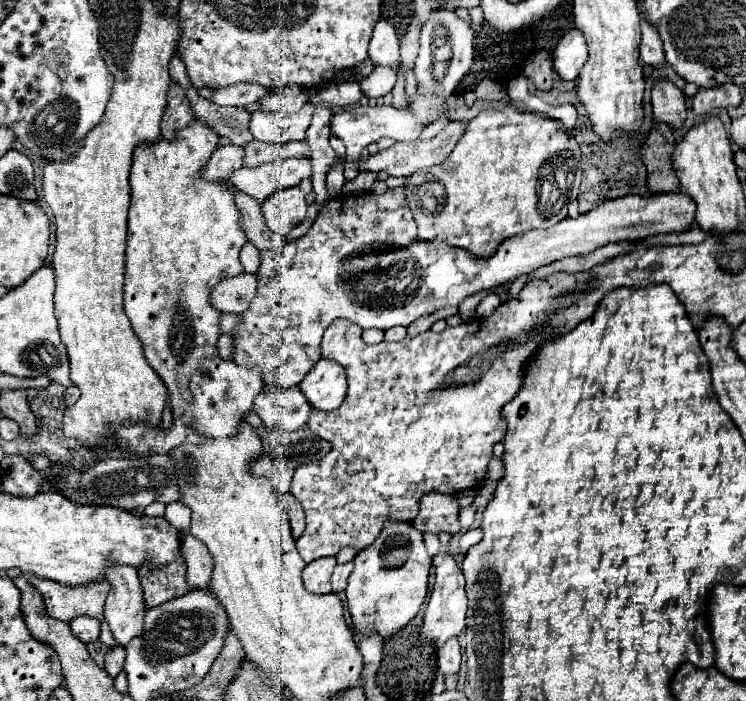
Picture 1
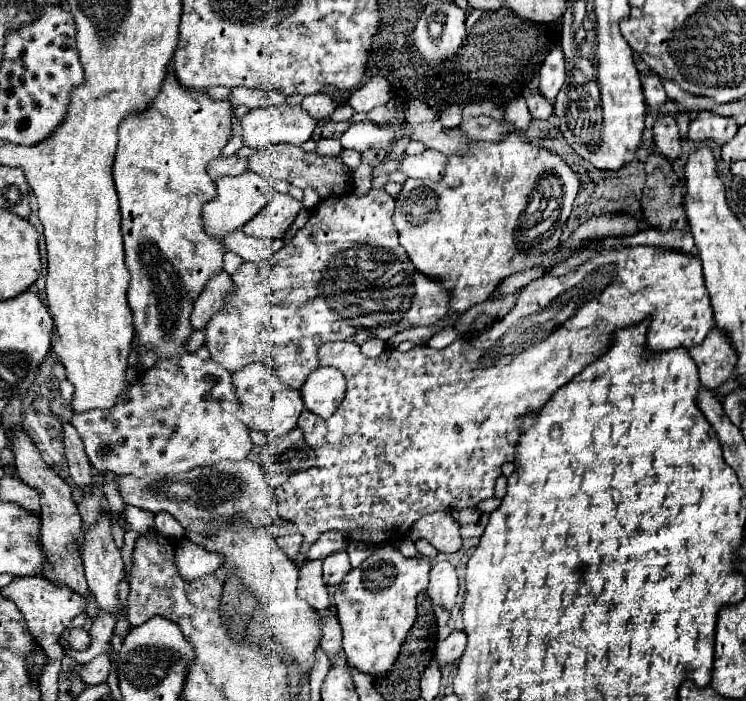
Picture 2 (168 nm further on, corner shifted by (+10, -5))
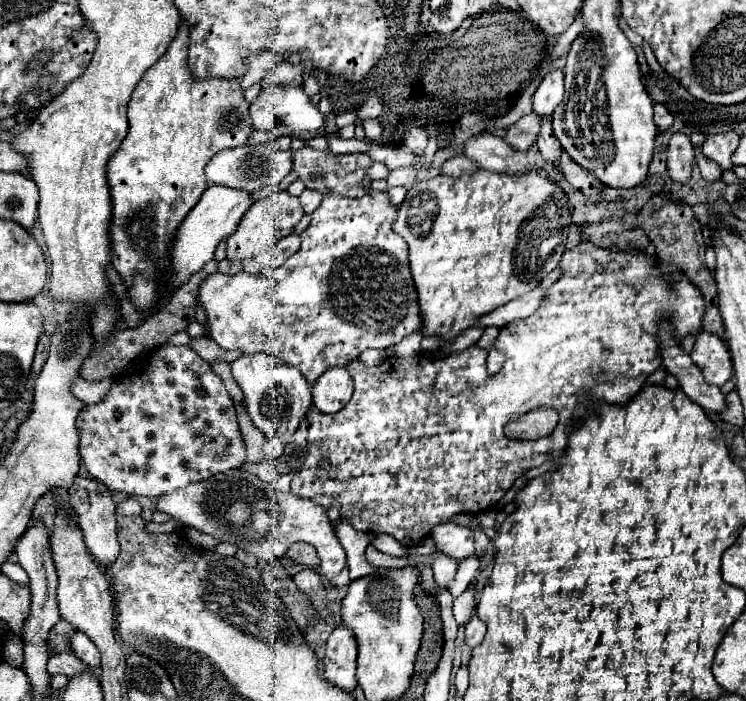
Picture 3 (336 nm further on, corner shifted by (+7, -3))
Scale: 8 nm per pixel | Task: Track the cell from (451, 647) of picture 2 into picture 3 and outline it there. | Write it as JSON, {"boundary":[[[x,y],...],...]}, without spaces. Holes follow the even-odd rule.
{"boundary":[[[474,616],[474,618],[466,624],[464,634],[466,634],[466,644],[468,644],[470,648],[474,648],[474,646],[478,646],[478,644],[482,642],[482,638],[484,638],[484,634],[486,634],[486,624],[484,624],[478,616]]]}

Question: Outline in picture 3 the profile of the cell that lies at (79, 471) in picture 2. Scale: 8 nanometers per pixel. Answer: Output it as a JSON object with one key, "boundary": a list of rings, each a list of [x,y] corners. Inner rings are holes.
{"boundary":[[[76,476],[74,484],[68,492],[70,492],[70,502],[72,502],[72,508],[76,512],[78,524],[84,532],[84,542],[88,546],[88,552],[92,554],[96,564],[102,570],[106,570],[108,564],[112,564],[120,554],[120,544],[116,538],[116,516],[114,516],[116,504],[110,498],[112,494],[104,484],[92,480],[92,478],[84,478],[84,476]]]}

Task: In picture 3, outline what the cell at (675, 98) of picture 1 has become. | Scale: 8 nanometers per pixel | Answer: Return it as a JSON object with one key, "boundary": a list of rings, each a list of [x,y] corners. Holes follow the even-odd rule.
{"boundary":[[[676,132],[672,134],[668,148],[668,174],[674,182],[686,184],[692,176],[692,164],[694,164],[694,152],[692,152],[692,142],[686,134]]]}

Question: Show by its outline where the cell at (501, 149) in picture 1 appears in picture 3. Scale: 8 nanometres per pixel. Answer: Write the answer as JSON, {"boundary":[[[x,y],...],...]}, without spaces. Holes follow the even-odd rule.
{"boundary":[[[478,168],[460,178],[436,176],[416,182],[400,204],[394,232],[400,234],[410,248],[410,270],[424,318],[422,332],[438,334],[446,342],[452,342],[462,330],[474,326],[478,316],[530,292],[558,266],[566,248],[568,230],[568,194],[556,180],[542,176],[538,168],[524,174],[496,174]]]}

